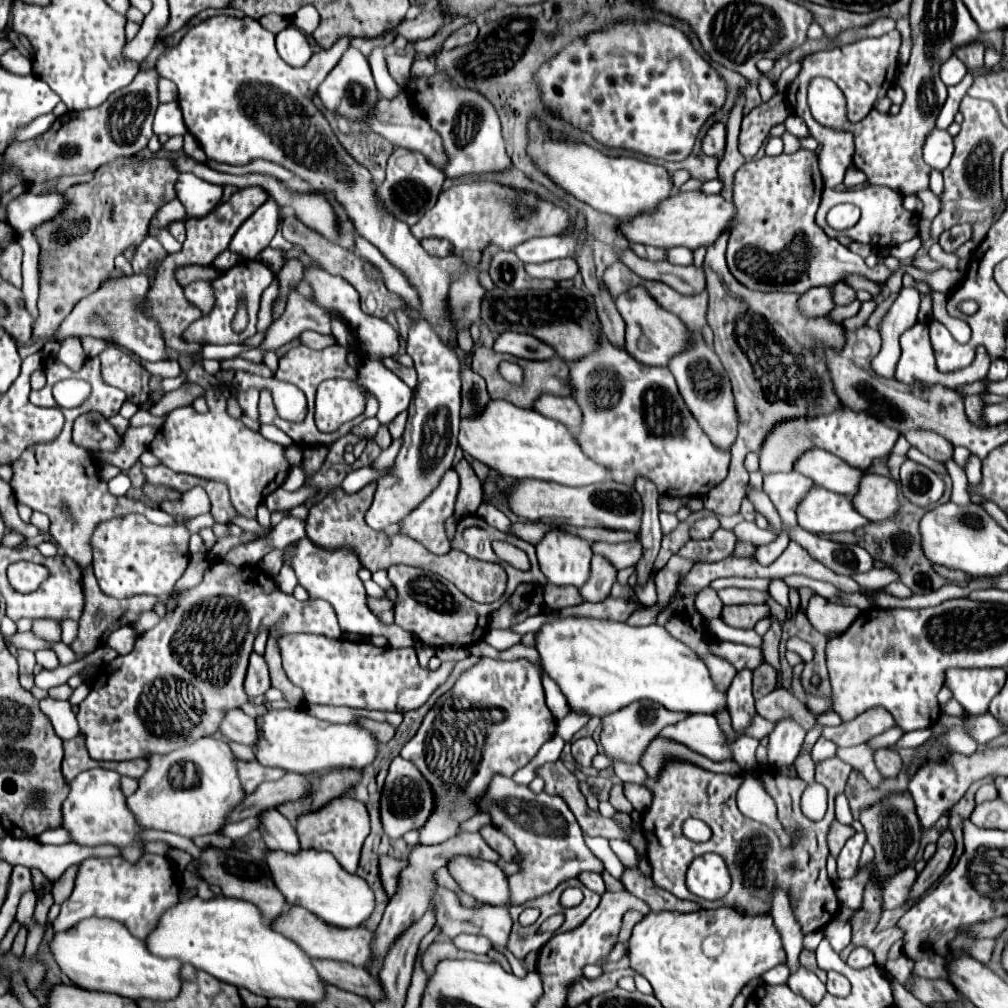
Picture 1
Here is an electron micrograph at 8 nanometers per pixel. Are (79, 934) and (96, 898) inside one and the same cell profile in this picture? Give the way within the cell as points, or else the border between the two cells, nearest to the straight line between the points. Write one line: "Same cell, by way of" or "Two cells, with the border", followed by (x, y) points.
Two cells, with the border (55, 932), (68, 930), (75, 926), (75, 924), (80, 923), (81, 920), (92, 917), (110, 918), (124, 924), (133, 936), (144, 941)

